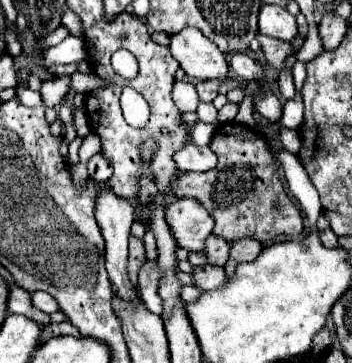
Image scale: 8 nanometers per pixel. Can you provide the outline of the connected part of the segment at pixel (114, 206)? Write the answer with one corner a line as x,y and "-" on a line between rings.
96,183
96,211
94,211
94,217
96,217
96,223
102,231
102,237
104,237
104,243
106,243
106,271
108,271
108,277
116,289
116,293
122,295
124,301
136,301
136,291
134,291
134,285
128,283
128,273
126,273
126,259
128,259
128,237
130,237
130,227
132,227
132,221
134,221
134,207
128,199
122,199
118,195
114,195
114,191
108,189
108,185
100,185

